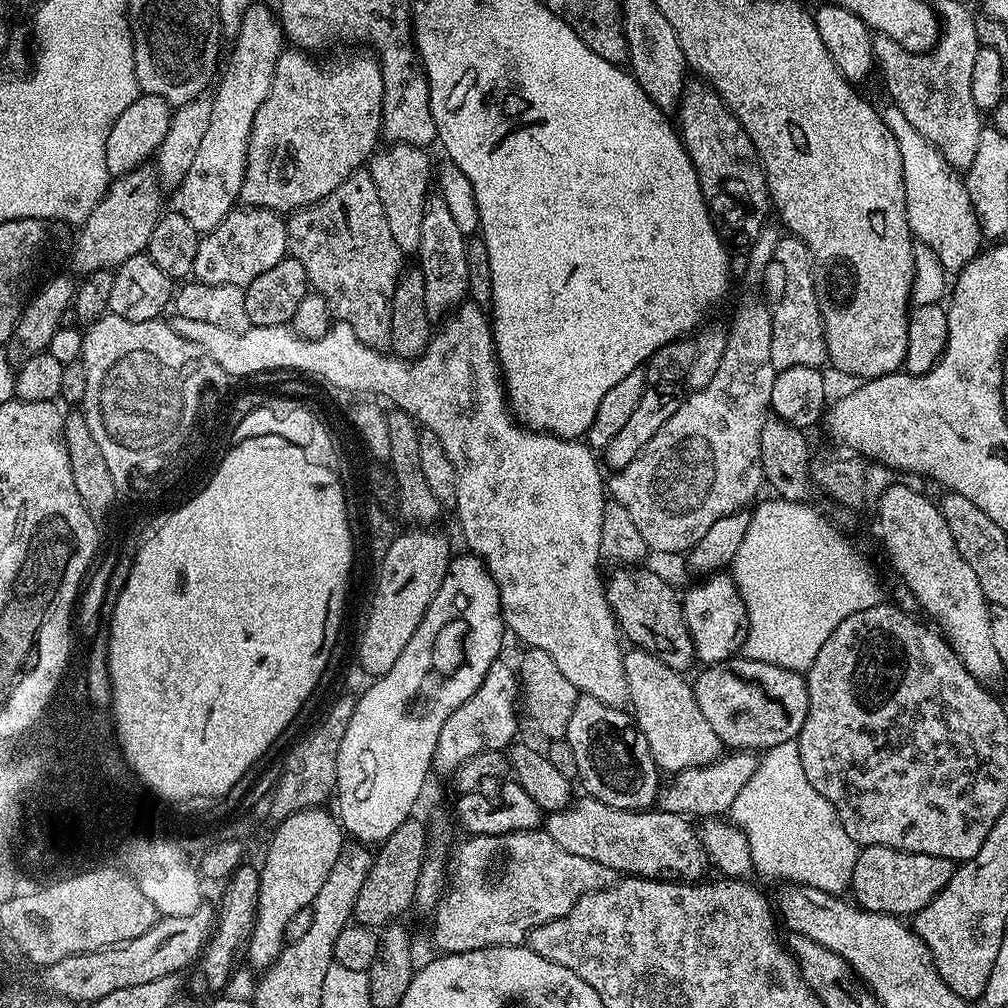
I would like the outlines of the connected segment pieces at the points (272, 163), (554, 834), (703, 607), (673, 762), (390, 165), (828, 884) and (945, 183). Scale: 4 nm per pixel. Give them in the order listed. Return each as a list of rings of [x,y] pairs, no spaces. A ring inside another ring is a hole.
[[[285,50],[278,58],[278,66],[274,74],[274,82],[270,86],[270,94],[266,94],[266,102],[258,106],[258,114],[254,114],[254,126],[248,139],[248,161],[244,171],[244,181],[240,187],[240,200],[250,208],[269,208],[272,212],[291,214],[302,208],[309,208],[311,204],[317,204],[326,194],[338,190],[346,178],[350,178],[355,172],[361,171],[369,163],[370,157],[377,151],[378,143],[382,136],[380,127],[380,106],[384,103],[384,83],[382,82],[382,70],[380,62],[375,55],[352,56],[348,64],[340,64],[327,72],[320,64],[315,64],[313,57],[303,50]]]
[[[577,799],[561,812],[547,813],[548,836],[554,838],[562,850],[578,854],[578,858],[590,858],[590,862],[611,868],[613,873],[641,878],[696,882],[710,868],[708,852],[700,840],[699,831],[695,827],[692,829],[691,819],[659,810],[631,812],[611,808],[601,800],[583,799]]]
[[[712,574],[688,593],[683,593],[684,621],[692,635],[696,660],[701,665],[720,664],[733,659],[743,649],[748,633],[748,615],[740,597],[740,590],[731,575]]]
[[[638,647],[624,652],[624,673],[628,683],[628,700],[632,704],[631,715],[646,738],[646,746],[650,746],[657,769],[671,774],[706,766],[720,759],[722,745],[718,734],[714,734],[710,722],[706,722],[702,710],[698,710],[693,685],[689,681],[687,684],[681,673]]]
[[[394,143],[384,147],[371,157],[370,175],[374,186],[378,186],[378,198],[382,198],[382,210],[390,226],[390,235],[398,242],[398,250],[401,254],[416,254],[422,242],[422,218],[430,207],[428,187],[434,184],[434,164],[432,168],[432,160],[424,148]]]
[[[795,740],[778,742],[778,746],[767,749],[759,757],[754,778],[750,778],[738,798],[734,798],[730,820],[746,838],[752,866],[757,873],[760,871],[779,882],[801,884],[803,888],[817,888],[829,894],[843,893],[843,888],[845,891],[851,885],[858,846],[850,834],[846,834],[834,806],[830,806],[830,802],[810,786],[806,770],[802,770],[802,758]]]
[[[888,106],[888,109],[883,109],[882,115],[890,134],[894,134],[894,138],[898,142],[898,150],[902,150],[908,228],[917,241],[924,243],[937,255],[938,262],[948,274],[959,273],[961,268],[965,268],[982,251],[980,224],[976,220],[975,210],[972,209],[968,191],[964,189],[961,173],[950,167],[938,149],[925,136],[918,134],[918,130],[914,130],[914,126],[910,126],[910,122],[906,122],[906,114],[902,114],[902,110],[898,110],[895,106]]]

